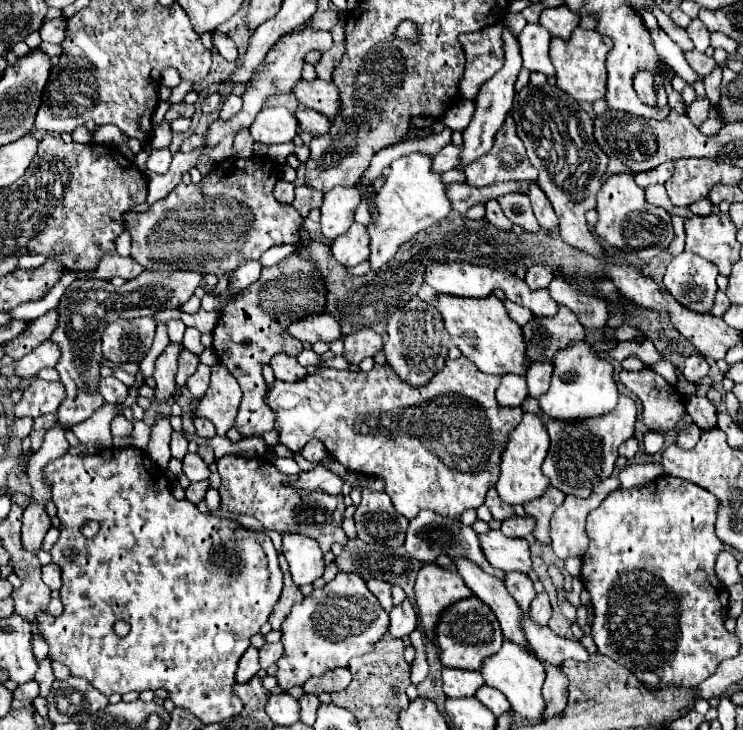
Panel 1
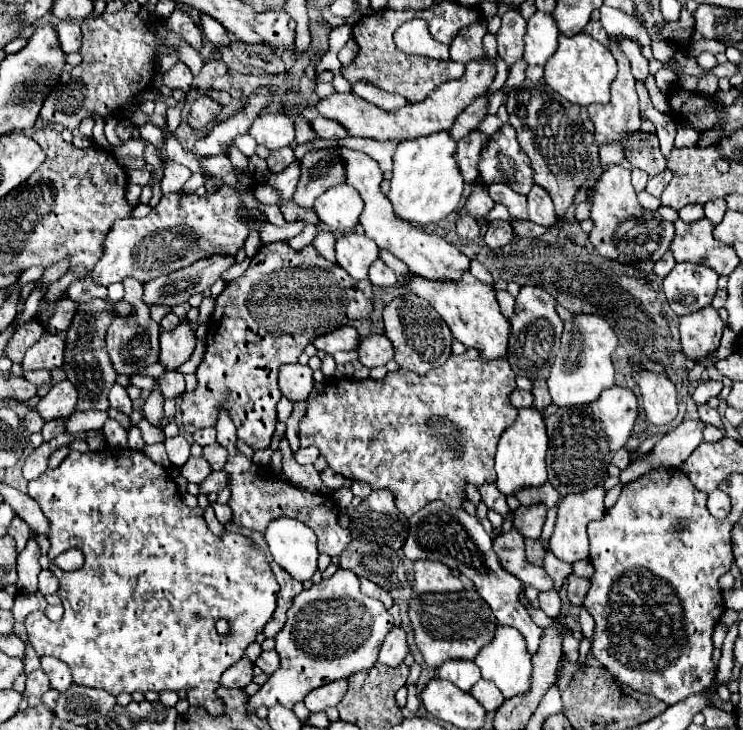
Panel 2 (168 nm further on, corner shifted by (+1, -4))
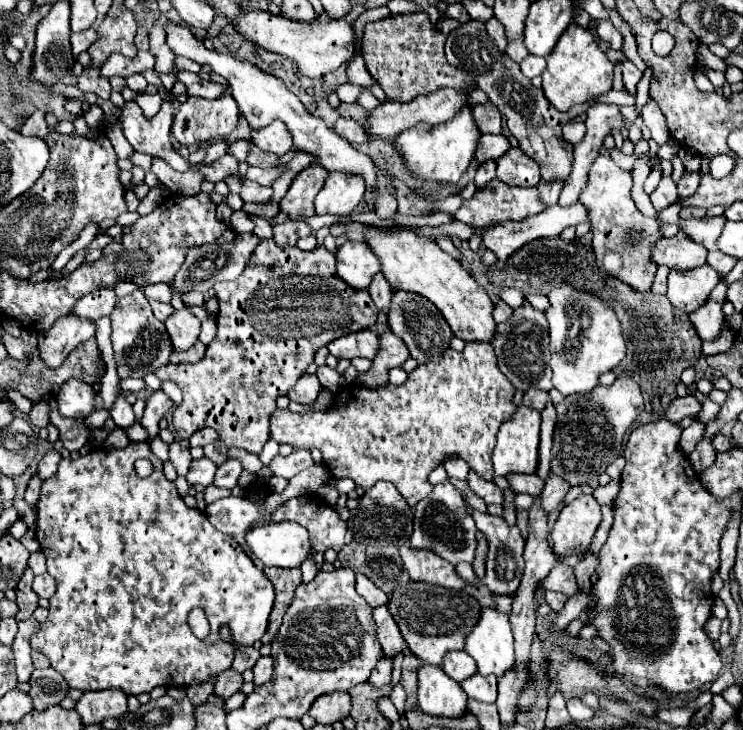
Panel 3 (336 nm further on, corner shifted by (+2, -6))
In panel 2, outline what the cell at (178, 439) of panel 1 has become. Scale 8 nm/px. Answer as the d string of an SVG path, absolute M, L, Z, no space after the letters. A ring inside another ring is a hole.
M177 435L173 439L165 439L165 449L167 449L171 465L175 465L175 467L181 467L191 455L189 453L189 443L181 435Z

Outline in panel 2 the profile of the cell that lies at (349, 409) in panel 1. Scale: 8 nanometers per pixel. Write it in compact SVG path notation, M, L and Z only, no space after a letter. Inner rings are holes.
M467 349L465 353L461 353L459 357L457 355L451 355L445 365L437 367L437 369L431 369L427 375L415 375L415 373L409 373L409 371L393 371L393 373L387 373L383 379L379 381L373 381L373 379L349 379L349 377L343 377L341 381L339 379L333 379L331 383L327 383L327 387L315 383L313 387L313 393L309 393L309 397L305 399L307 403L307 411L305 415L301 417L299 421L299 439L301 439L301 447L309 447L309 445L315 445L319 449L319 453L327 459L329 467L335 471L335 473L341 473L343 477L351 479L351 481L361 481L361 483L367 483L371 485L373 489L391 489L393 495L395 495L395 505L397 509L405 515L405 517L411 517L413 513L417 513L423 505L427 505L429 501L445 501L445 505L455 505L457 509L463 507L463 501L467 501L467 493L465 493L465 487L471 483L475 487L483 485L483 483L495 483L495 469L493 469L493 457L495 457L495 449L497 449L497 441L501 437L501 433L513 425L513 421L517 419L517 409L509 405L509 399L507 395L515 389L515 373L513 369L509 367L507 359L495 359L495 361L489 361L489 363L483 363L477 355L475 349Z

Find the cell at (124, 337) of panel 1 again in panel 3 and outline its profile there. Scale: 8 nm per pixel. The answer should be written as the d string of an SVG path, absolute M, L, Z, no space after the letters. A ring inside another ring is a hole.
M134 291L116 303L116 313L110 315L112 319L112 343L118 363L118 375L126 377L146 377L154 373L158 367L166 365L172 355L172 343L168 339L168 331L162 321L158 321L152 313L150 303L146 301L144 291Z

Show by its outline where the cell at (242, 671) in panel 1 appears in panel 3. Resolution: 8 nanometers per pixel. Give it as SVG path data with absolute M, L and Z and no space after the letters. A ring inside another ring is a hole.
M232 669L222 671L222 673L218 675L216 683L214 683L214 695L222 697L222 699L228 699L228 697L232 697L236 691L240 691L242 683L244 683L244 679L242 679L242 675L240 675L238 671L232 671Z

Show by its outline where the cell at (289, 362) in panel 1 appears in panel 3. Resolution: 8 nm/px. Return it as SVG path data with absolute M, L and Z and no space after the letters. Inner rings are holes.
M302 375L296 385L288 391L288 399L290 401L296 401L300 405L308 405L312 407L312 403L316 401L318 393L322 391L322 385L318 381L316 375Z

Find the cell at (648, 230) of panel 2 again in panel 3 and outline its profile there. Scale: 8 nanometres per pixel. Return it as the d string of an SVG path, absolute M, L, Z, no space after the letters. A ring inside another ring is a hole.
M606 153L598 155L588 171L588 185L580 193L580 201L588 207L590 223L592 223L592 251L596 255L598 267L630 285L634 291L644 293L650 291L656 265L652 263L652 247L662 237L658 221L644 217L630 197L632 175L620 169Z

